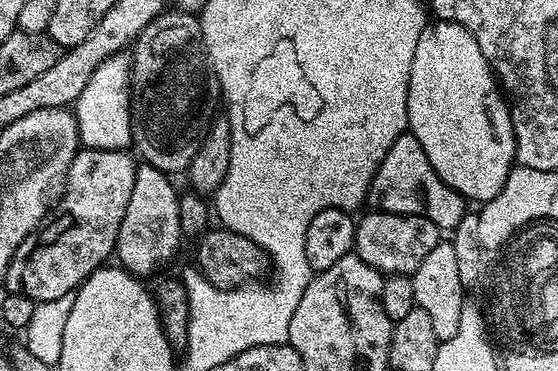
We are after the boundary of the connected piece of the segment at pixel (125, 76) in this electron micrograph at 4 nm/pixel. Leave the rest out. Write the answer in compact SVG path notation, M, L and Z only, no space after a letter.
M127 51L115 52L90 74L86 90L75 102L74 115L83 147L124 150L132 144L132 58Z

